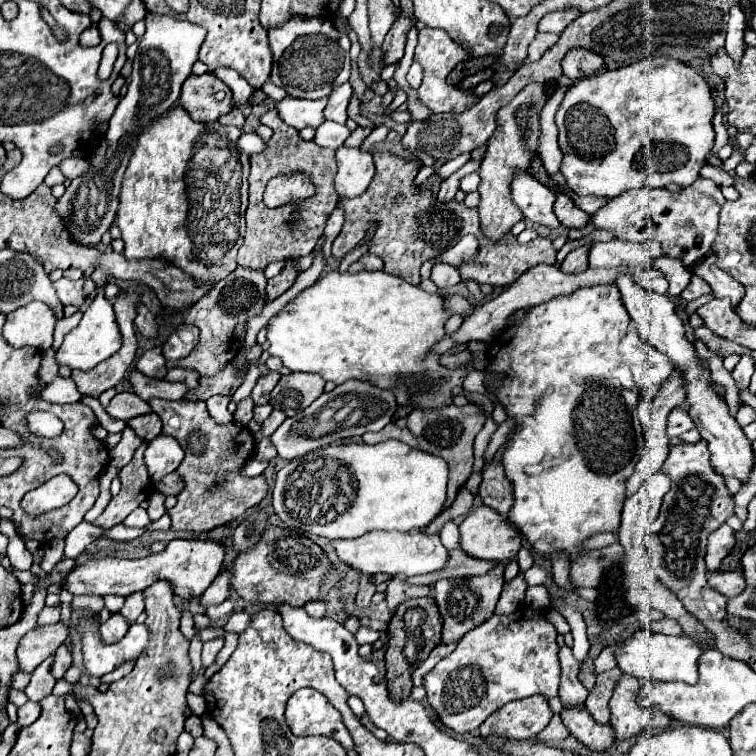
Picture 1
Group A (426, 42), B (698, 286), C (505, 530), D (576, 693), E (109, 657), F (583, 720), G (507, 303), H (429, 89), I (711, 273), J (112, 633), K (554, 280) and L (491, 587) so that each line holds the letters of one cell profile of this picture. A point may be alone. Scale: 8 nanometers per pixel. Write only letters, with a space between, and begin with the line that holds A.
A H
B
C
D
E
F
G K
I
J
L

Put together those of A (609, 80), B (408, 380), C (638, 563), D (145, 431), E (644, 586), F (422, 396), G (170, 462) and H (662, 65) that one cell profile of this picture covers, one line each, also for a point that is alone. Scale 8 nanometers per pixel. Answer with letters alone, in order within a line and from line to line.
A H
B F
C E
D
G

